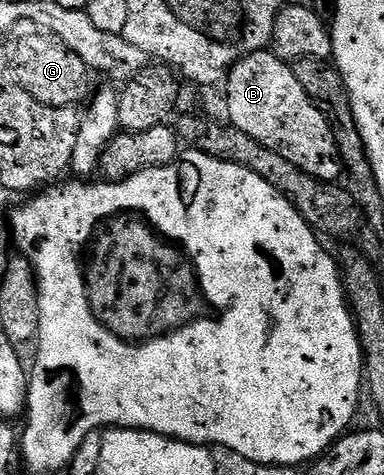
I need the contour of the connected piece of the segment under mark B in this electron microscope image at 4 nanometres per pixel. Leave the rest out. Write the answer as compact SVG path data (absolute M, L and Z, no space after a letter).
M272 50L256 51L238 61L229 71L223 90L232 126L259 141L259 145L279 153L279 157L287 157L291 165L299 165L311 177L324 183L336 183L342 178L339 149L327 117L307 97L292 66Z

